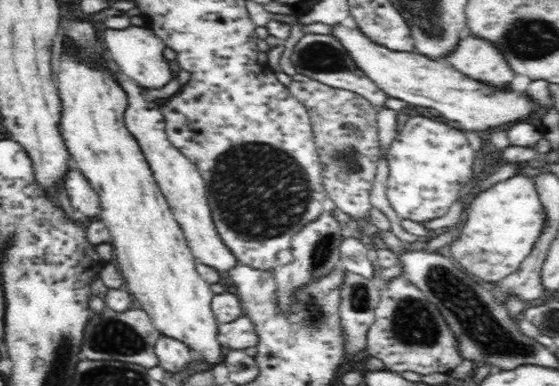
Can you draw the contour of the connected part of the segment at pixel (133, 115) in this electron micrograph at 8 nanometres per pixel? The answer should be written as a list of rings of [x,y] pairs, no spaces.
[[[113,59],[110,62],[103,62],[103,67],[113,73],[117,83],[121,85],[127,94],[127,128],[131,136],[138,141],[150,164],[154,179],[159,185],[160,191],[166,198],[175,220],[179,223],[184,233],[184,238],[192,255],[197,262],[203,262],[207,266],[219,272],[231,271],[239,263],[234,253],[227,248],[217,233],[214,220],[212,219],[212,210],[206,193],[206,184],[200,175],[199,169],[195,163],[191,162],[181,151],[172,146],[171,139],[164,130],[163,114],[160,114],[160,104],[167,102],[169,97],[175,97],[180,92],[181,84],[186,84],[186,77],[183,73],[173,78],[165,89],[145,89],[142,86],[134,84],[131,80],[119,75],[119,70],[115,67],[116,62]]]

